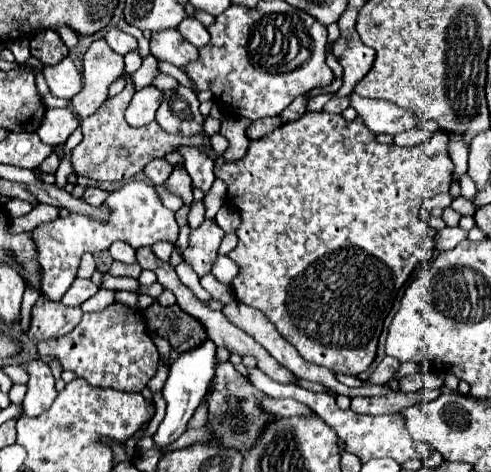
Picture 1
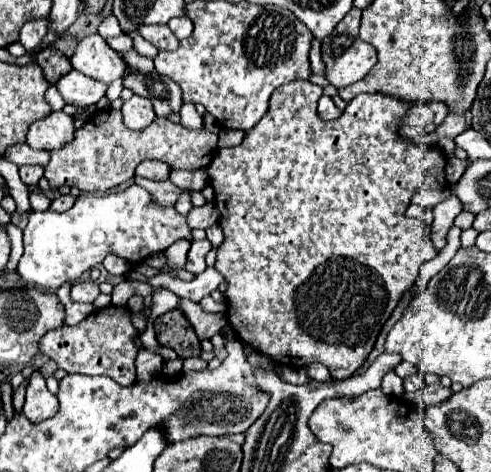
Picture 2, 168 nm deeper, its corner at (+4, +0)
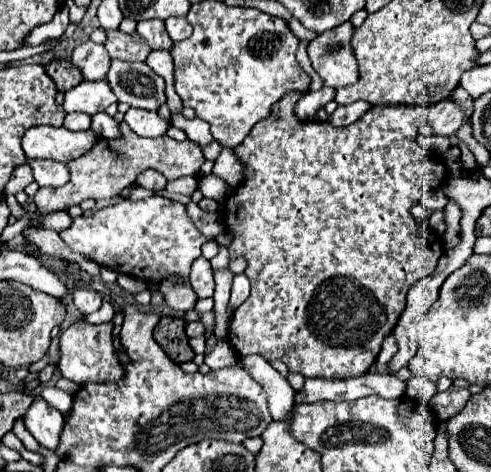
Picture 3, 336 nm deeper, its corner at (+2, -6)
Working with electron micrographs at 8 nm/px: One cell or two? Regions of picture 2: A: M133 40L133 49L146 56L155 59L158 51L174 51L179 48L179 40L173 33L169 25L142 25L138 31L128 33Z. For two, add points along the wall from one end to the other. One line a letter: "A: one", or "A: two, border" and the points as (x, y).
A: two, border (137, 32), (148, 41), (158, 50)

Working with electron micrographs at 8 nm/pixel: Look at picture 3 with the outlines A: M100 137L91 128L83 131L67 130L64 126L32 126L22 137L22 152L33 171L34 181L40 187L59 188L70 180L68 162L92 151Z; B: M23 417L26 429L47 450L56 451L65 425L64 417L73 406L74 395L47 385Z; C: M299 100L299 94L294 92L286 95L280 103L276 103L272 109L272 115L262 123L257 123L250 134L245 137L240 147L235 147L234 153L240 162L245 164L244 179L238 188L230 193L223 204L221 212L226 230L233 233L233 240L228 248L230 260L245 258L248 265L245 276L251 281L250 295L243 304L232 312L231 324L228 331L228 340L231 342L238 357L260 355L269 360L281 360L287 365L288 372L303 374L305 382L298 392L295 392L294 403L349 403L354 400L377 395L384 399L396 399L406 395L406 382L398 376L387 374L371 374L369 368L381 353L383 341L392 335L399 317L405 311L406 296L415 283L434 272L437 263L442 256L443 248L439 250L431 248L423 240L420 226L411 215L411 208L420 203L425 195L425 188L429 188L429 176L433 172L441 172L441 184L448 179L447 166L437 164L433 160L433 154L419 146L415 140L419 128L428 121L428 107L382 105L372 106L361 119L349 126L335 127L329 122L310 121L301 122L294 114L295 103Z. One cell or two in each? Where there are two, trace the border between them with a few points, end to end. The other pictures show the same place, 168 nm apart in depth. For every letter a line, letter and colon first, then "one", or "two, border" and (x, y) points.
A: two, border (27, 160), (49, 158), (67, 163)
B: two, border (40, 397), (52, 405), (64, 416)
C: two, border (368, 371), (343, 378), (305, 378)

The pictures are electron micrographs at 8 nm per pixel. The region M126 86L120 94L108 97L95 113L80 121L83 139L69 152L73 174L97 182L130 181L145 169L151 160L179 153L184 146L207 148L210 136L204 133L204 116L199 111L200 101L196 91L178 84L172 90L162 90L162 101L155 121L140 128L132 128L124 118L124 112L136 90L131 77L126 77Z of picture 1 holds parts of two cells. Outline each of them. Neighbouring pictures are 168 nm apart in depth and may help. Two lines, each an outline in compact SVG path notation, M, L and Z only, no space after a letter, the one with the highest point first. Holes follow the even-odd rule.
M126 77L126 86L120 94L108 97L95 113L80 121L83 139L69 152L69 162L73 167L73 174L97 182L130 181L135 175L145 169L151 160L164 158L168 154L179 153L184 146L193 148L207 148L210 136L199 133L190 137L165 132L157 121L140 128L132 128L124 118L124 112L130 104L130 99L136 90L131 77Z
M178 84L172 90L162 90L162 101L155 121L169 134L190 137L204 133L204 116L199 111L196 91Z

